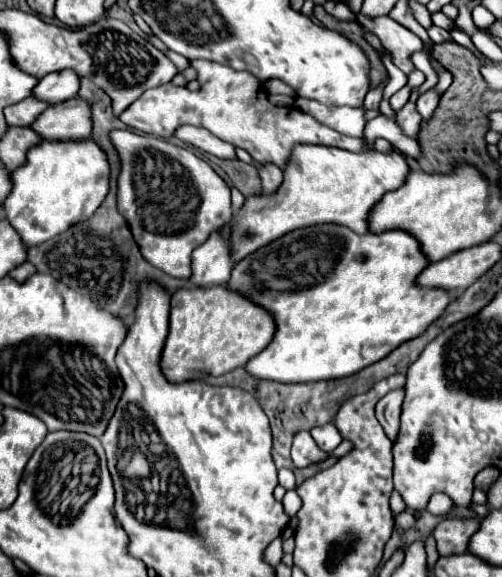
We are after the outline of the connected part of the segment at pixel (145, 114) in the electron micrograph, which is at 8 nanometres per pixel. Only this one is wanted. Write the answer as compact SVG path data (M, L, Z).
M197 61L197 83L199 83L199 89L197 91L189 91L185 87L173 87L173 85L159 85L155 89L147 89L137 101L133 101L121 115L119 119L127 125L129 128L137 129L143 133L149 133L149 135L155 135L155 137L163 137L163 139L169 139L173 137L173 131L179 127L179 125L197 125L197 127L203 127L203 129L209 129L213 135L217 135L219 139L235 145L235 147L241 147L245 149L257 163L275 163L279 167L285 165L285 161L289 159L291 155L291 149L299 143L319 143L319 145L327 145L333 147L339 147L352 152L361 152L364 149L371 149L373 141L377 137L383 137L387 141L391 141L395 147L399 147L403 153L407 153L409 157L413 159L419 159L421 155L421 147L417 141L405 137L397 125L395 125L395 119L385 119L383 115L371 119L367 123L367 135L361 138L342 136L333 129L317 123L311 115L295 109L295 107L273 107L269 101L267 101L267 95L261 91L261 83L257 77L253 77L249 71L235 71L227 65L219 65L219 63L213 63L213 61Z

